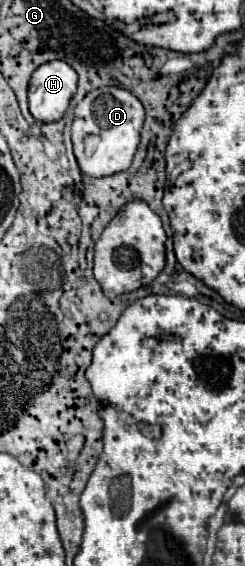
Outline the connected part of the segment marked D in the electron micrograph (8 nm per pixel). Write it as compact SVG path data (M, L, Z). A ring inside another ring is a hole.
M99 87L89 91L85 99L75 107L73 121L73 145L81 171L91 177L107 177L129 169L135 149L139 145L139 131L143 127L143 121L145 109L131 91L121 87ZM87 135L99 135L99 143L87 149Z

